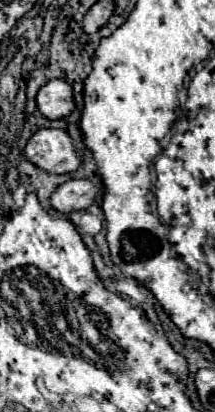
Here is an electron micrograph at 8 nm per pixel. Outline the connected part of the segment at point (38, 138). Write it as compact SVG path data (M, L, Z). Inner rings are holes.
M39 129L29 139L25 157L47 173L73 173L83 163L73 139L63 129Z

